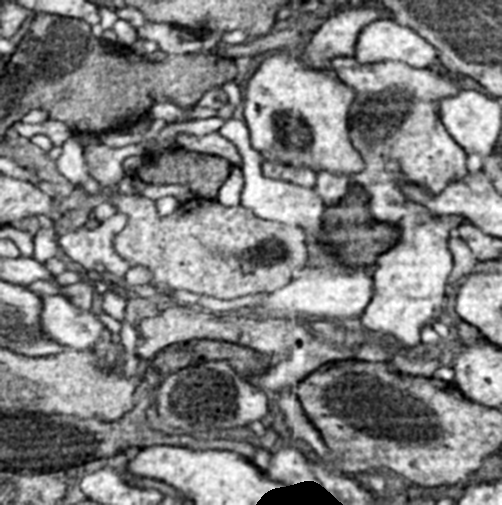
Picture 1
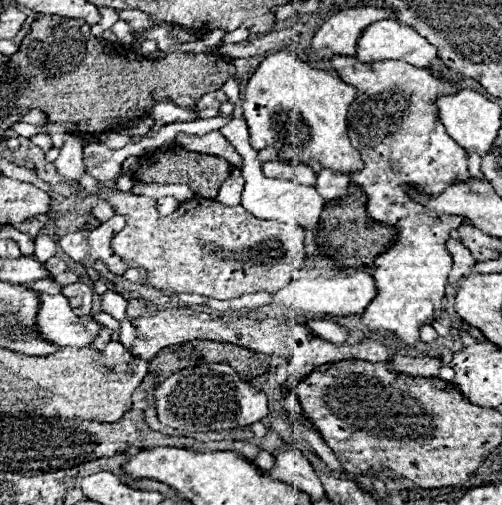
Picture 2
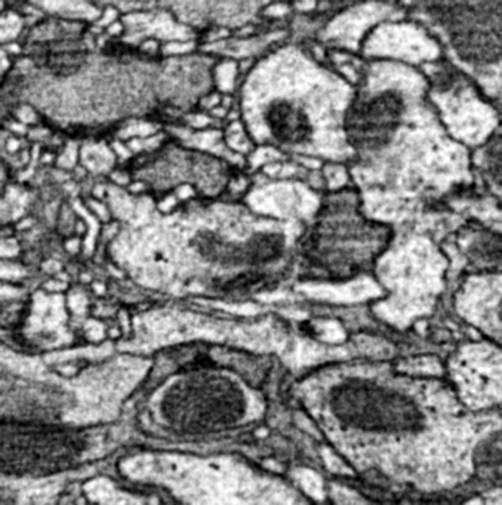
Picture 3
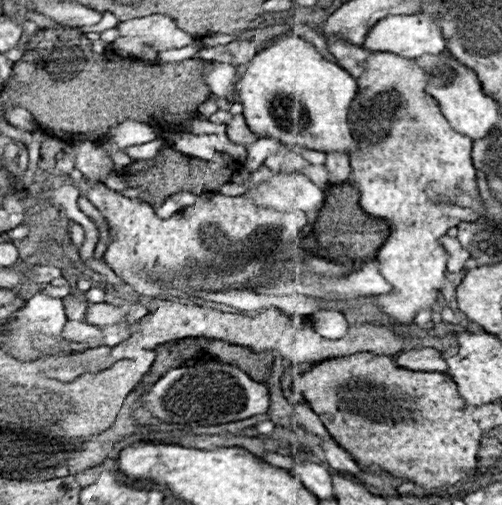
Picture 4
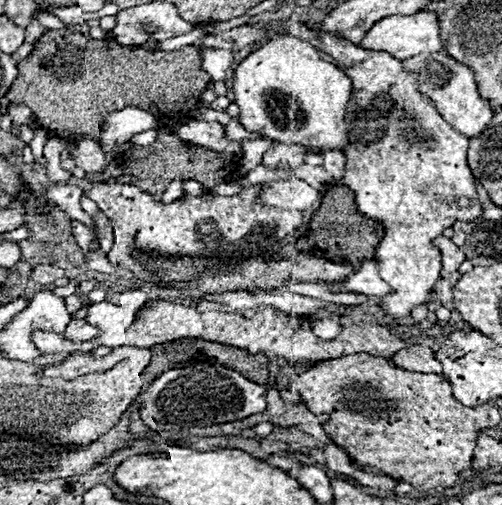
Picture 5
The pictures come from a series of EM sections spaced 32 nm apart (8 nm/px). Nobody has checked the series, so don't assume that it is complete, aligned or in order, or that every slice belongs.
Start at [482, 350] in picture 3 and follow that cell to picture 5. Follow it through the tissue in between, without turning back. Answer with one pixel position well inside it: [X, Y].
[479, 371]

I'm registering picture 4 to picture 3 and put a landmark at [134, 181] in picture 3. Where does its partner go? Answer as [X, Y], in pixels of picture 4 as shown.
[132, 187]

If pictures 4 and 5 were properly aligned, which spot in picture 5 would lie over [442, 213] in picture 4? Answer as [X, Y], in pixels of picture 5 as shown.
[438, 213]

